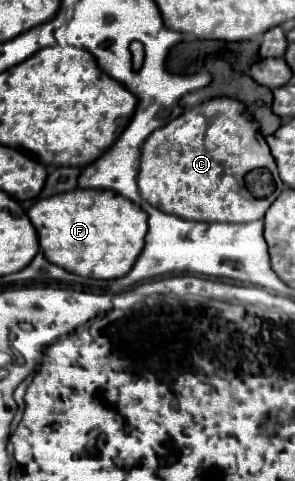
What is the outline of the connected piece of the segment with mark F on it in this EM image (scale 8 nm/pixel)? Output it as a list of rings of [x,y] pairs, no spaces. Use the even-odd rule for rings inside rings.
[[[82,190],[56,194],[38,200],[28,218],[34,224],[44,256],[78,276],[112,280],[126,276],[144,248],[146,236],[146,212],[128,198],[112,190]]]

